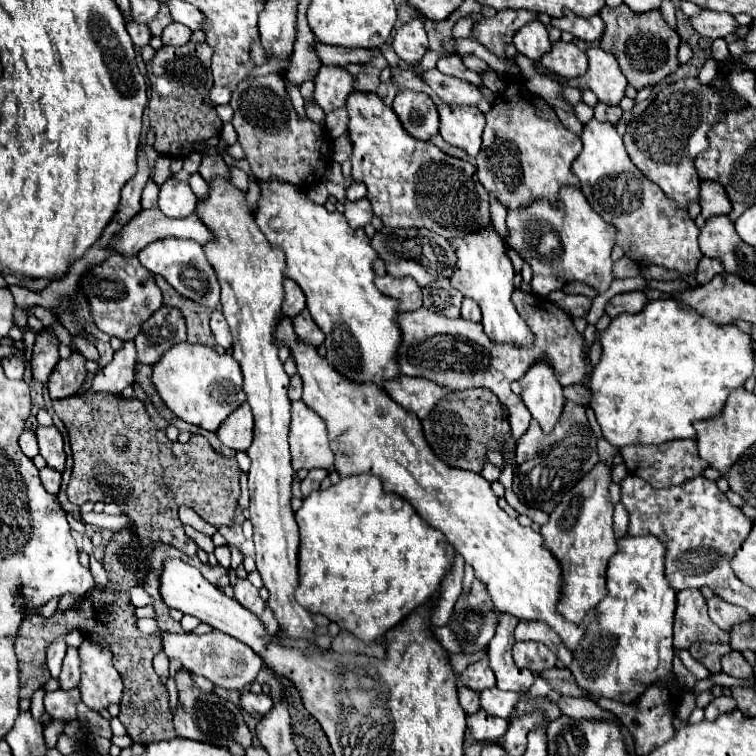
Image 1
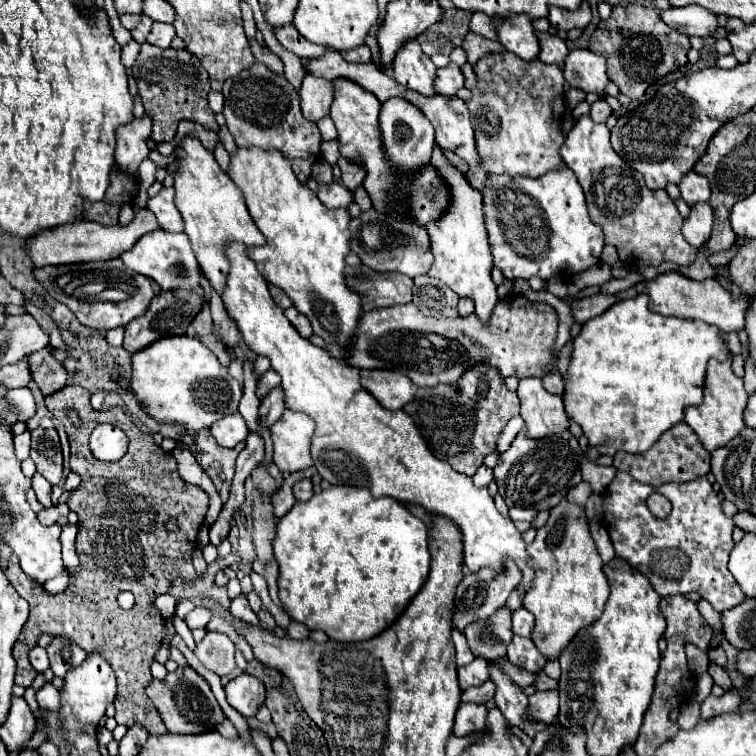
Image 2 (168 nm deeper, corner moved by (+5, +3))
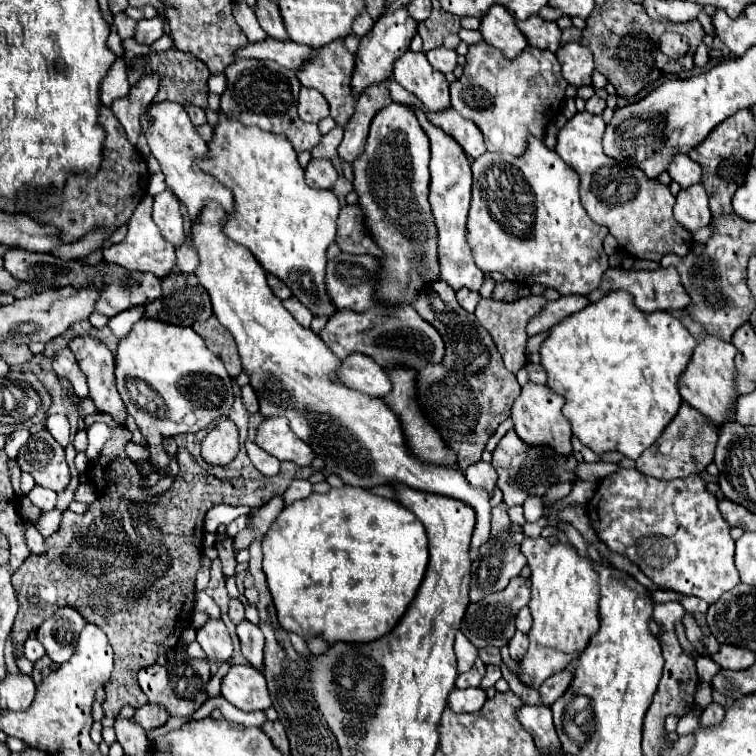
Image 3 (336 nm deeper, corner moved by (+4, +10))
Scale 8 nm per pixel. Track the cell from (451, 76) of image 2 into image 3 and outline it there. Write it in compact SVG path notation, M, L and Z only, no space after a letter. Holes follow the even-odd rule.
M435 47L435 49L427 51L425 55L427 55L427 61L431 63L431 67L437 69L437 71L441 71L441 73L449 73L457 65L457 53L453 49Z

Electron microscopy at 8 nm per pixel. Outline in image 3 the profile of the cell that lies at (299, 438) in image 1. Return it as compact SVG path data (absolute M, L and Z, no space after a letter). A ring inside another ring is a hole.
M283 417L265 419L257 429L255 443L279 461L291 461L301 467L311 465L311 461L315 459L313 449L305 441L295 437L295 433L287 425L287 419Z

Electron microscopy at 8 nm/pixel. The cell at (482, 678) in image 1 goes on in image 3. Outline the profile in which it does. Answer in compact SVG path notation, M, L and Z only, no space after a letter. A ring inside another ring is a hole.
M477 659L475 661L475 665L467 671L467 673L461 673L459 677L457 677L457 687L459 689L467 689L467 687L479 687L479 683L481 683L481 679L485 677L485 663L481 661L481 659Z

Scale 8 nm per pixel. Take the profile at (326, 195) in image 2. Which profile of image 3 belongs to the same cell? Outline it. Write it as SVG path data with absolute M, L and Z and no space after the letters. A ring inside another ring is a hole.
M311 159L305 169L305 181L313 189L329 189L337 181L337 171L329 159Z

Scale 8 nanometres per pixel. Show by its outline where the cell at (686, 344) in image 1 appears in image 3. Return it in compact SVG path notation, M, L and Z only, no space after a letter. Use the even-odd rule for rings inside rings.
M613 291L567 317L567 321L553 325L541 343L539 355L549 389L565 397L565 409L561 413L571 421L575 437L597 455L619 451L629 459L637 459L661 437L667 423L677 415L677 407L681 405L677 379L685 371L693 349L695 339L677 317L667 311L643 313L633 305L629 293Z

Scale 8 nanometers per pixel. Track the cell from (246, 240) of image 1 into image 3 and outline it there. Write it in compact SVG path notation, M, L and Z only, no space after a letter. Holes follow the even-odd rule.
M169 101L151 103L145 109L145 115L149 119L149 127L143 131L143 135L147 139L151 155L159 161L167 185L175 191L177 199L185 203L191 221L197 219L197 215L201 213L201 209L203 209L207 199L213 199L213 201L221 203L221 207L225 211L229 211L233 207L231 191L227 187L223 187L213 175L201 171L201 167L195 163L195 157L205 157L207 143L195 133L195 127L193 127L191 119L187 117L183 105L169 103Z

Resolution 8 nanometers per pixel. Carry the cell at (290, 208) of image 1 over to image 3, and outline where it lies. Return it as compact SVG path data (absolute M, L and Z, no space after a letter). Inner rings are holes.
M221 109L217 113L219 113L219 123L213 127L213 139L207 143L209 153L205 159L199 161L199 165L201 169L217 177L233 193L235 207L231 213L227 213L227 221L223 223L225 235L235 243L245 245L255 255L259 265L267 273L279 277L313 315L331 317L337 309L335 305L331 305L323 281L325 281L325 265L327 265L325 251L335 241L337 215L341 209L337 197L331 191L311 189L305 183L303 169L297 161L297 153L291 141L287 141L287 137L279 137L275 133L247 127L241 121L227 117Z

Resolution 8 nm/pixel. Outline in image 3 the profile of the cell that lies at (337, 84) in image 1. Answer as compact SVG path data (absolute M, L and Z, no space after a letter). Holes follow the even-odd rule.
M303 87L299 93L299 117L307 123L317 123L329 117L329 103L319 91Z

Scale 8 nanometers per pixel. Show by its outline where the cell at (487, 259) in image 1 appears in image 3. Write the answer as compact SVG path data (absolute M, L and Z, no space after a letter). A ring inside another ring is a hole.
M409 107L415 111L419 125L427 133L431 141L431 209L435 217L435 225L439 231L439 265L441 265L441 279L447 281L455 291L461 287L467 287L471 291L479 291L483 285L483 271L473 263L471 249L465 241L465 223L469 213L469 201L471 201L471 167L467 161L465 151L461 145L451 139L441 127L435 127L427 115L419 107Z

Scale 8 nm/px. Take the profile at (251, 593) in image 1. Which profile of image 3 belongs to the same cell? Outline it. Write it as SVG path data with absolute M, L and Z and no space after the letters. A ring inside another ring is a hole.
M243 621L237 625L237 635L241 641L241 653L251 663L253 669L263 671L263 633L257 625Z

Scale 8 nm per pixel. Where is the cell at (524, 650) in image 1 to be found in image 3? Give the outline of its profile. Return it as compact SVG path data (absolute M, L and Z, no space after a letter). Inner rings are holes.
M515 631L513 639L509 641L509 651L511 651L511 659L513 661L521 661L523 655L527 653L527 647L529 647L529 639L525 633L519 633Z

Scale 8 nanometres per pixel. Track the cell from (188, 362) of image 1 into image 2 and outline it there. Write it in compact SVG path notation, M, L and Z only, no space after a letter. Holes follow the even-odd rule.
M168 336L162 338L142 352L132 354L132 392L138 396L140 404L146 408L150 416L158 422L180 424L188 430L210 428L216 420L238 410L238 402L242 398L242 384L228 374L228 368L200 342L188 336Z

